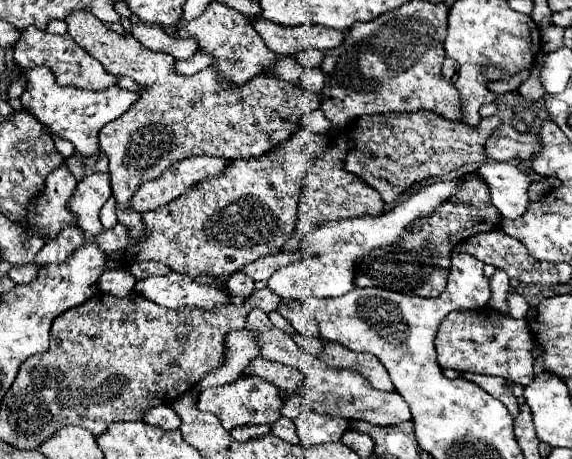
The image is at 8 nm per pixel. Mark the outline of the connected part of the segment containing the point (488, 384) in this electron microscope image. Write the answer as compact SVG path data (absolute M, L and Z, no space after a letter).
M462 373L460 377L480 385L488 395L502 401L508 407L508 411L512 413L512 417L516 417L516 413L520 413L518 401L516 401L516 397L512 393L512 383L504 381L502 377L488 377L488 375L476 375L476 373Z

